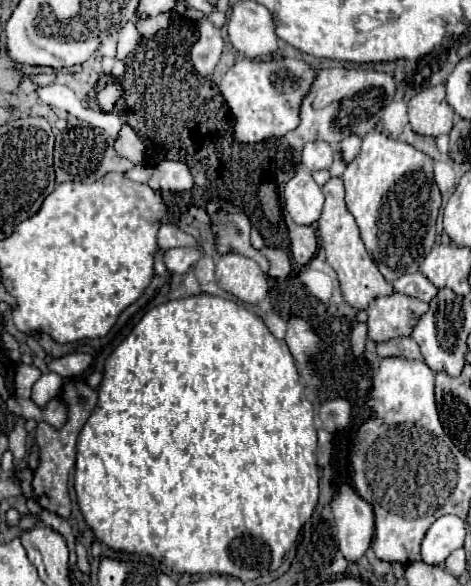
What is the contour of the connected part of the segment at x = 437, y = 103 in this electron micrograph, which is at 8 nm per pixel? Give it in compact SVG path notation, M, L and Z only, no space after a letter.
M444 84L426 88L420 94L416 94L408 104L408 118L416 134L430 136L430 138L448 134L452 128L454 112L446 104Z

